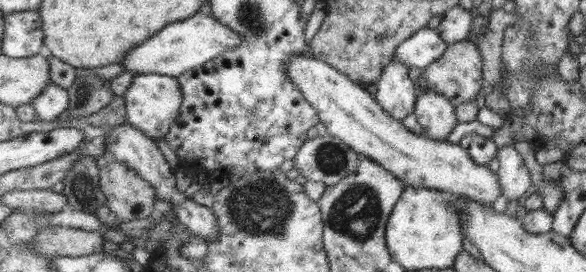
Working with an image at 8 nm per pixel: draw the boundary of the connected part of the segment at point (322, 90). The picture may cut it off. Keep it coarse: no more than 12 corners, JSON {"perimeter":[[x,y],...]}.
{"perimeter":[[308,53],[290,80],[330,134],[406,187],[490,205],[496,175],[413,133]]}

